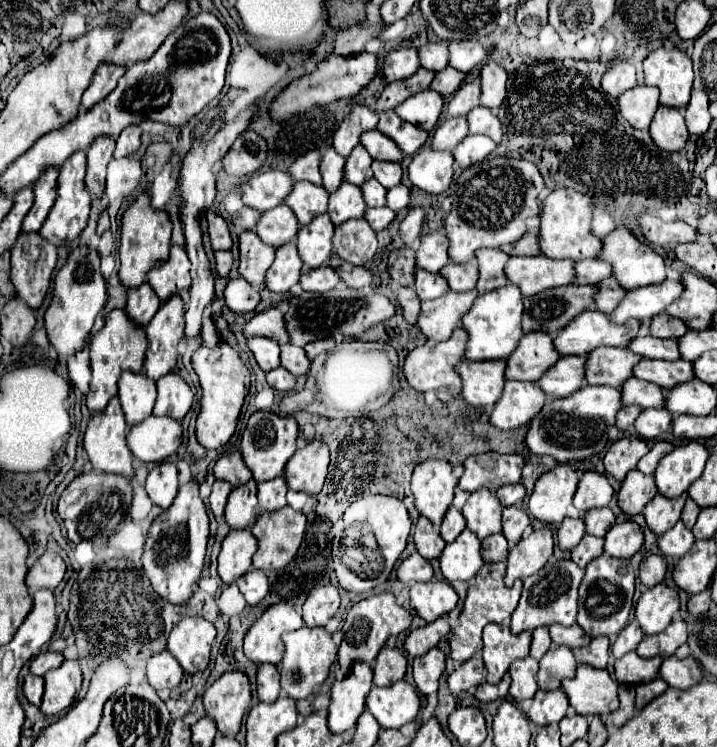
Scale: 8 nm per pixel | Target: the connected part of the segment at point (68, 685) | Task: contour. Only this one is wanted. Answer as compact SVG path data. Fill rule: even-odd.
M65 659L65 663L59 669L49 671L45 675L45 693L39 709L47 717L57 717L65 713L73 705L77 691L81 689L81 679L83 677L79 661Z

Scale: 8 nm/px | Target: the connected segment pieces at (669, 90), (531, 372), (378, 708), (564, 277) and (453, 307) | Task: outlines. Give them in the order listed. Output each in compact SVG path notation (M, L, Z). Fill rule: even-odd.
M659 47L643 61L645 85L659 89L659 103L665 107L687 107L693 85L693 65L685 51Z
M541 331L527 333L519 339L515 351L507 359L505 379L511 381L535 381L551 363L559 359L559 353L553 347L553 339Z
M407 681L391 687L371 687L367 695L367 711L373 713L383 729L399 729L415 721L419 713L419 695Z
M543 255L537 257L511 257L505 265L507 279L517 285L523 297L531 297L543 289L561 287L571 283L573 261L553 261Z
M447 291L439 299L423 301L415 327L427 337L427 343L439 343L447 339L451 331L459 325L463 311L471 307L475 295L479 293L477 291L467 291L467 293Z

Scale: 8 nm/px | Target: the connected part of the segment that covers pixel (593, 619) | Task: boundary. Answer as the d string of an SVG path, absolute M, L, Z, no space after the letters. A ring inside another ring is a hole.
M603 553L599 559L595 559L595 563L591 563L591 567L587 567L581 581L577 625L591 637L619 633L629 619L629 611L633 607L633 593L635 575L631 563L625 559L611 559L611 555Z

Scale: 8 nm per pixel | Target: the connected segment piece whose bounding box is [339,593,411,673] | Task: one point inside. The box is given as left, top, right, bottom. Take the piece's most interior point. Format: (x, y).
(369, 623)

